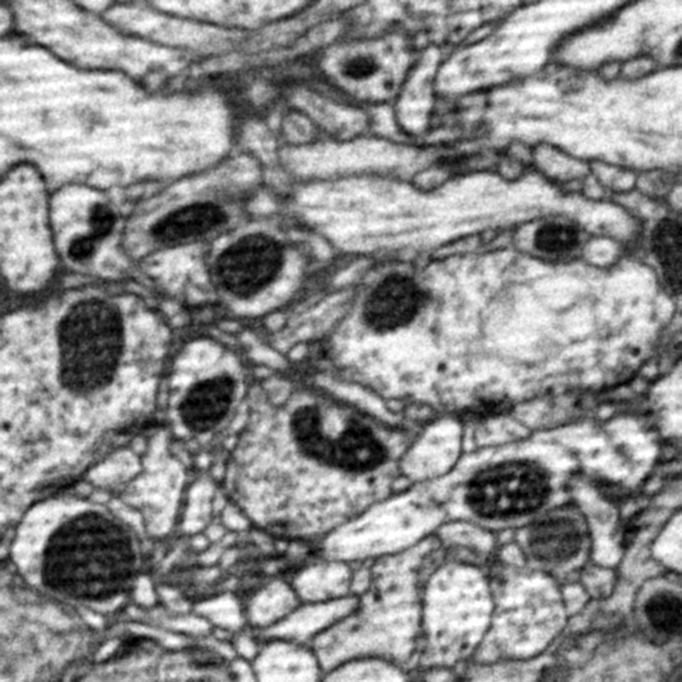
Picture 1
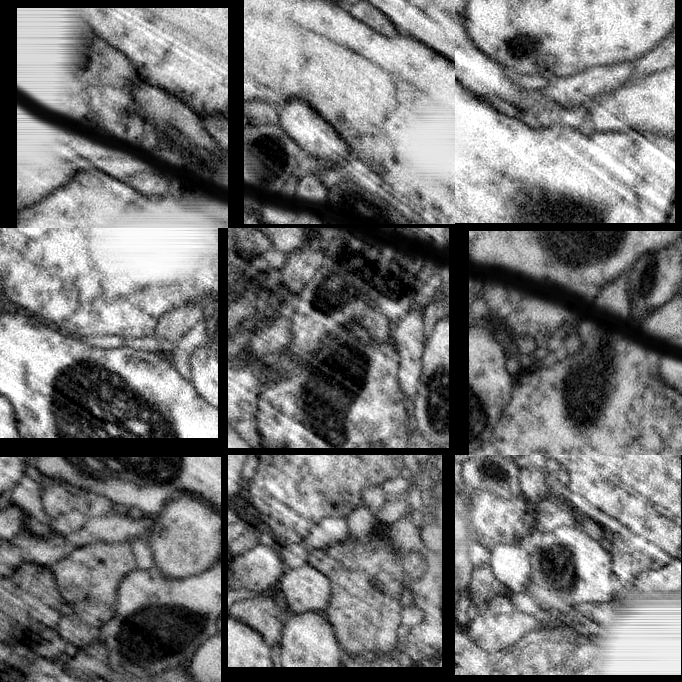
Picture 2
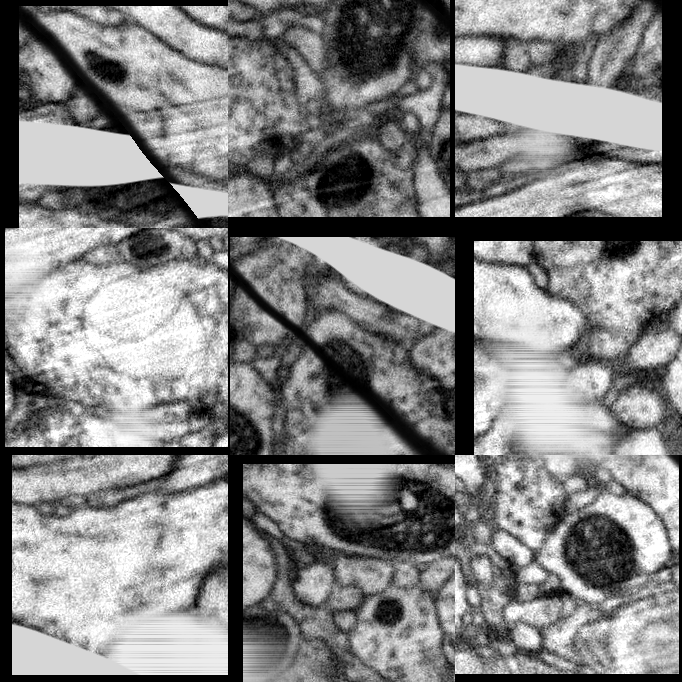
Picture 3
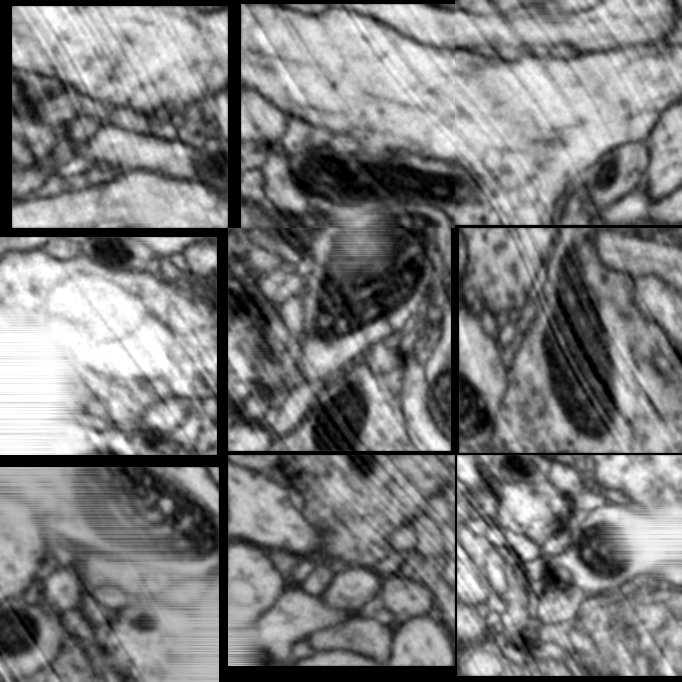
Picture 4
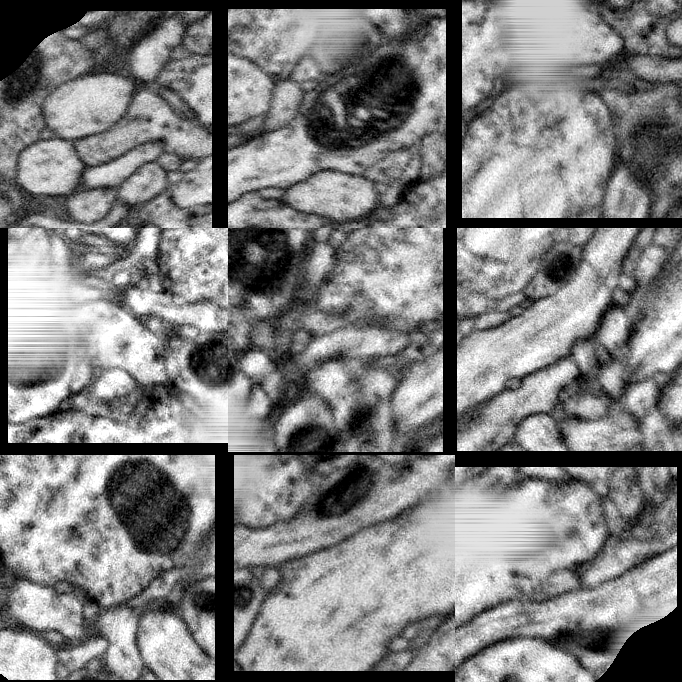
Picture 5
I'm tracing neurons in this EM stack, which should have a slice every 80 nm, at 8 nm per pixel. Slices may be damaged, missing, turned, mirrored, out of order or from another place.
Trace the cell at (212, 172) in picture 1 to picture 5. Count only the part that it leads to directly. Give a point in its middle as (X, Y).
(345, 500)

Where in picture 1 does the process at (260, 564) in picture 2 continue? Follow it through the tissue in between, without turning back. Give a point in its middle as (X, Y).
(319, 582)

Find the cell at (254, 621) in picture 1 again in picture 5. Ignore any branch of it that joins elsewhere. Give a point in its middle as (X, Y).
(88, 206)

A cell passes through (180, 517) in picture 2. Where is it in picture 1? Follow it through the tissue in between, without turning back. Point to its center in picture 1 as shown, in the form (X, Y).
(456, 605)

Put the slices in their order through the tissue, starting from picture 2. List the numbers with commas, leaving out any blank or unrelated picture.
2, 4, 3, 5, 1

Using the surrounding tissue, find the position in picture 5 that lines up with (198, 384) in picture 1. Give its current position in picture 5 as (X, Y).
(219, 390)

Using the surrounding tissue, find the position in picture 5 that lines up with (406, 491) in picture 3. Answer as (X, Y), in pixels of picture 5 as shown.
(378, 125)

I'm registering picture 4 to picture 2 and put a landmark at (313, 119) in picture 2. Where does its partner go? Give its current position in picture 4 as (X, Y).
(262, 115)

